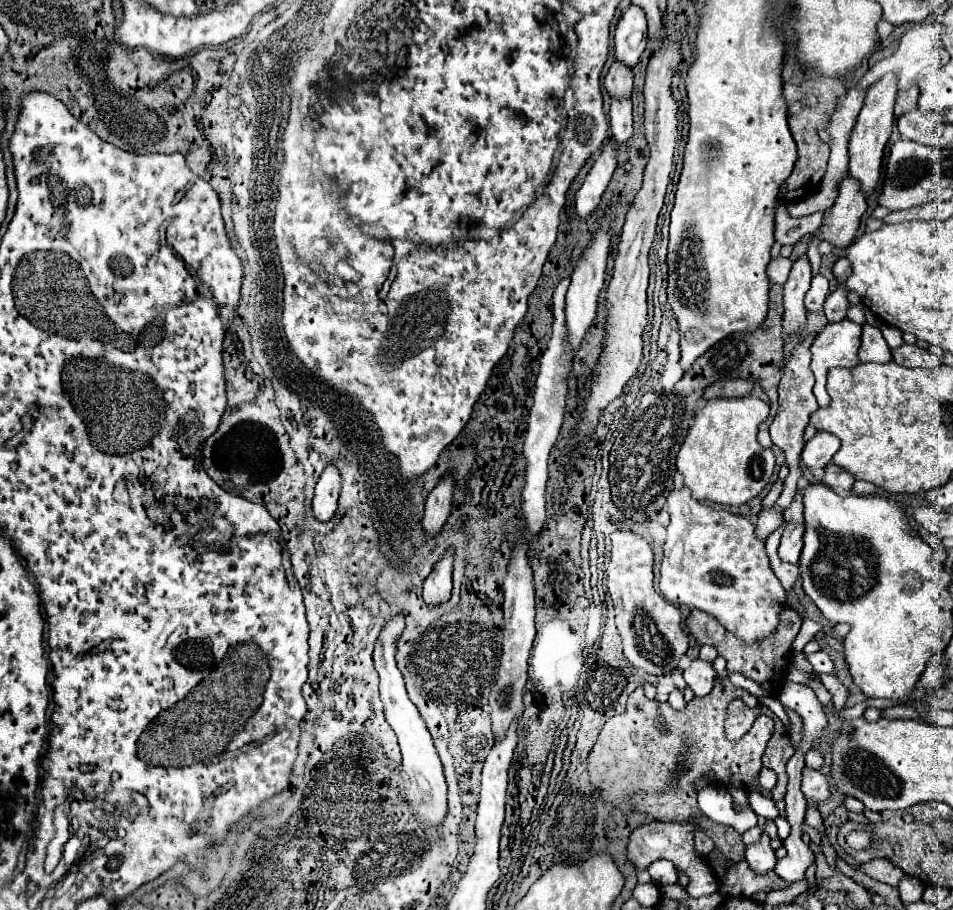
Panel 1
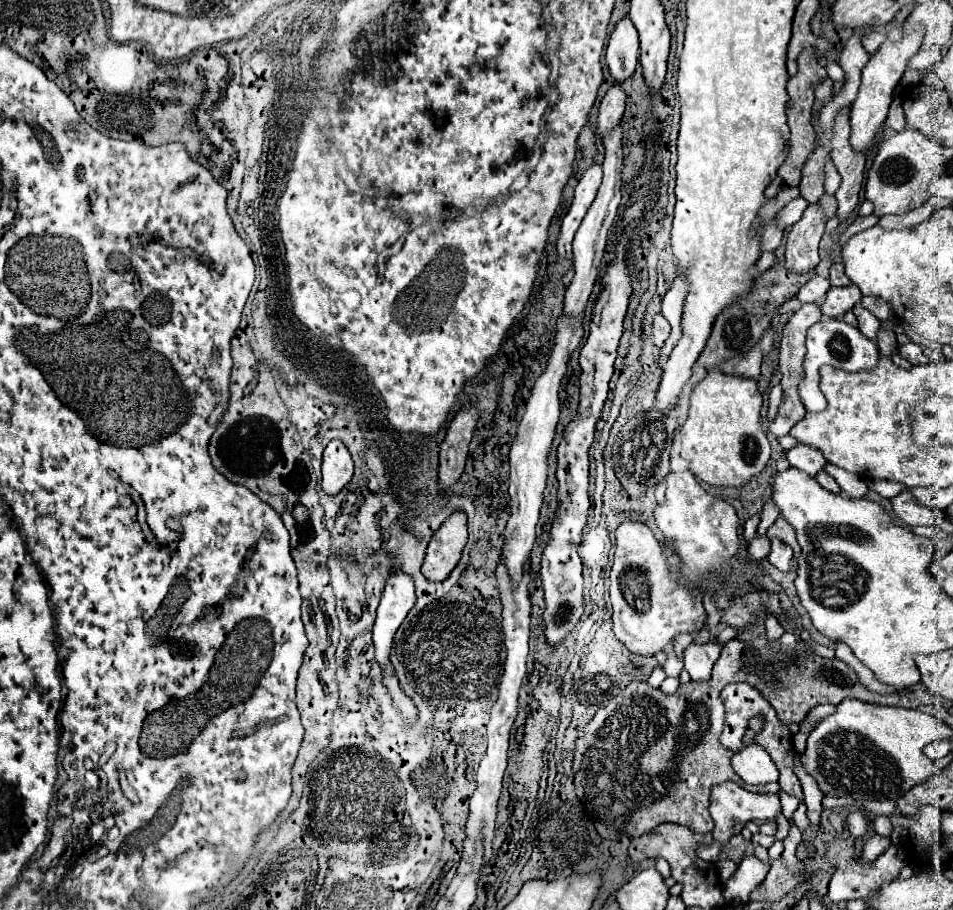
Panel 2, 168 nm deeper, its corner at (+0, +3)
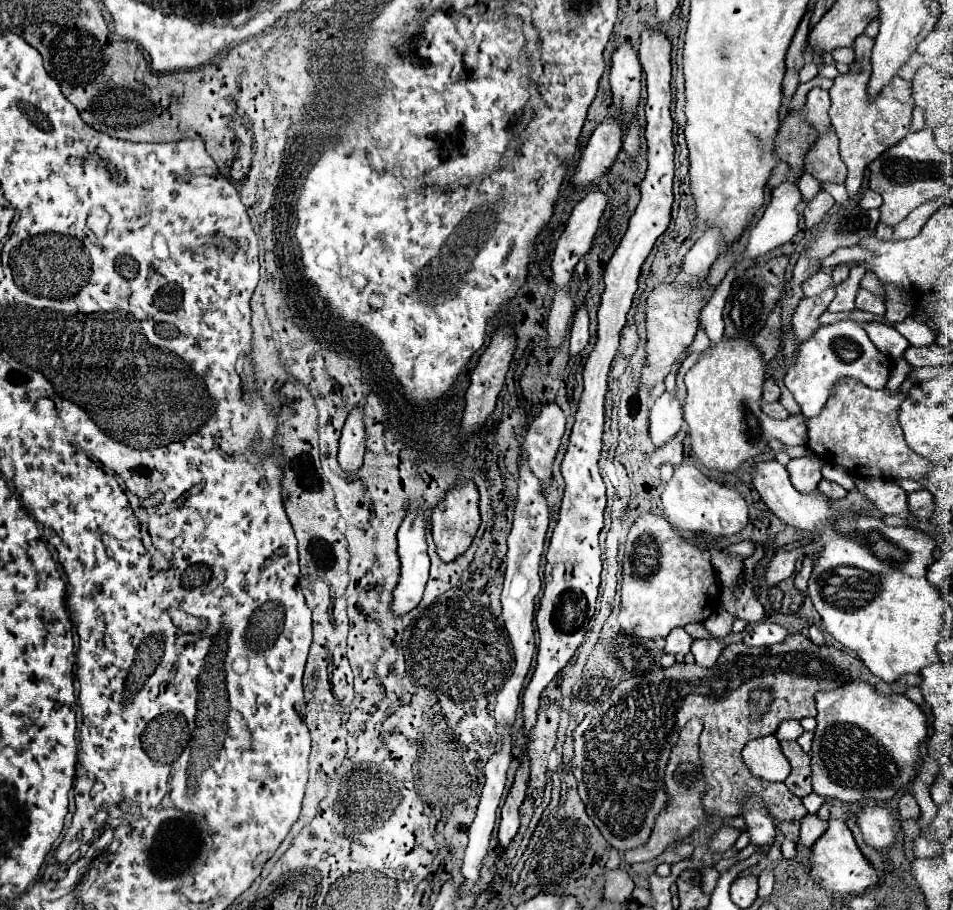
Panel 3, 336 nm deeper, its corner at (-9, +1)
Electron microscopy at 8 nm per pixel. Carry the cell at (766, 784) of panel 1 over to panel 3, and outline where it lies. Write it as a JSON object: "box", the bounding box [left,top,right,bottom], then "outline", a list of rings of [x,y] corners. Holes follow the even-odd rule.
{"box":[742,736,790,782],"outline":[[[776,736],[750,740],[742,750],[742,758],[756,778],[768,782],[784,782],[790,774],[790,764],[782,754]]]}

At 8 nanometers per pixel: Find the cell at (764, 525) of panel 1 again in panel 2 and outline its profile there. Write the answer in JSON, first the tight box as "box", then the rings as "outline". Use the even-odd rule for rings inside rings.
{"box":[747,536,771,560],"outline":[[[755,536],[751,540],[751,544],[747,546],[747,558],[749,560],[763,560],[763,558],[767,558],[769,548],[771,548],[771,544],[769,544],[767,536]]]}

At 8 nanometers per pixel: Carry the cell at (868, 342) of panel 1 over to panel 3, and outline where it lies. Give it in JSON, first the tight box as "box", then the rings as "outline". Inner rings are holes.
{"box":[856,288,886,316],"outline":[[[860,288],[860,294],[856,298],[856,308],[864,310],[864,312],[870,312],[870,314],[876,314],[876,316],[884,316],[884,312],[886,312],[884,302],[864,288]]]}

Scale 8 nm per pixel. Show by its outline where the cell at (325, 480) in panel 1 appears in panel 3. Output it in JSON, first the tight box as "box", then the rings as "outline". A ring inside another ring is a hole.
{"box":[338,410,364,472],"outline":[[[352,410],[348,416],[342,436],[340,436],[340,446],[338,446],[338,464],[346,472],[356,472],[362,466],[362,456],[364,456],[364,422],[362,422],[362,410]]]}

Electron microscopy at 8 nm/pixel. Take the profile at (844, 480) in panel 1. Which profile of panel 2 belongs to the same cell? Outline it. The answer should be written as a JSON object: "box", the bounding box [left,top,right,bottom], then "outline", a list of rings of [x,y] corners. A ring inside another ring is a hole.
{"box":[815,470,841,494],"outline":[[[821,470],[821,472],[815,476],[815,480],[817,480],[825,490],[829,490],[829,492],[833,492],[833,494],[839,494],[839,492],[841,492],[839,484],[835,482],[835,478],[833,478],[833,476],[829,476],[825,470]]]}

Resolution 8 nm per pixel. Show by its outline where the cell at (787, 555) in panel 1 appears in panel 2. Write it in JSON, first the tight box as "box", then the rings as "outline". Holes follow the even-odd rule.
{"box":[769,540,793,570],"outline":[[[771,540],[771,552],[769,552],[769,562],[777,568],[777,570],[791,570],[791,558],[793,558],[793,550],[781,542],[781,540]]]}

